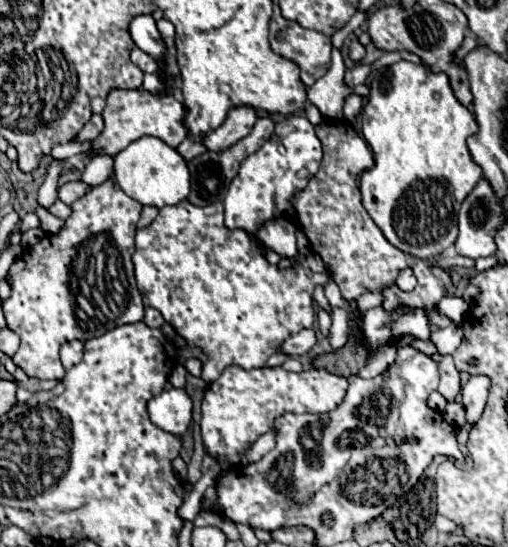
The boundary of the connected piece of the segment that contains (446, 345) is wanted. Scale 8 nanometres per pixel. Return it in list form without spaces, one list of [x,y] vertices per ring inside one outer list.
[[[451,324],[446,328],[438,329],[430,335],[430,341],[436,345],[440,355],[452,355],[458,349],[460,341],[462,341],[462,331],[456,331],[456,327],[452,331],[452,327],[454,325]]]

